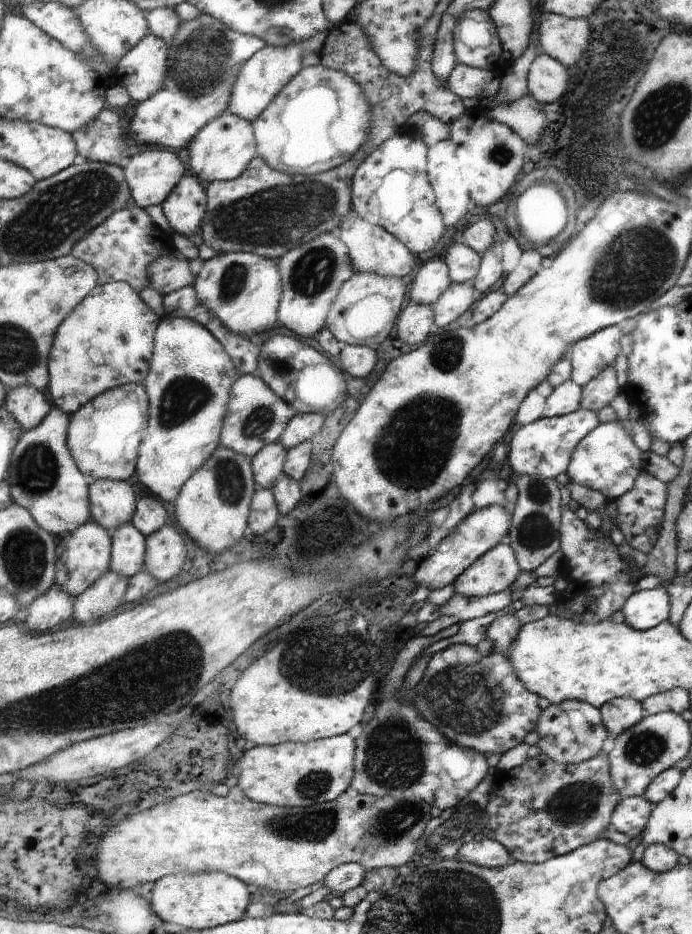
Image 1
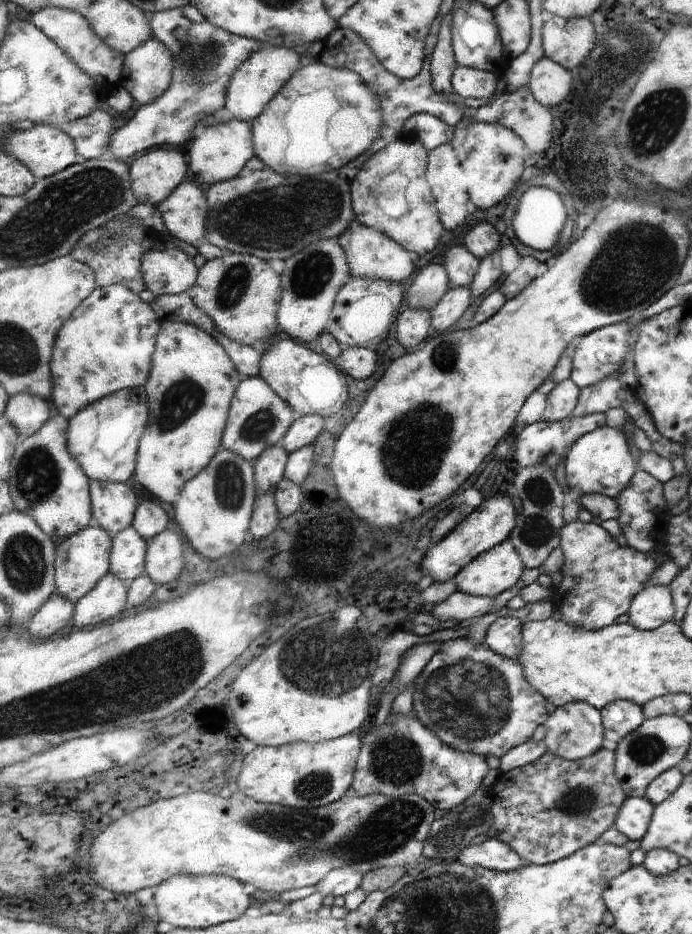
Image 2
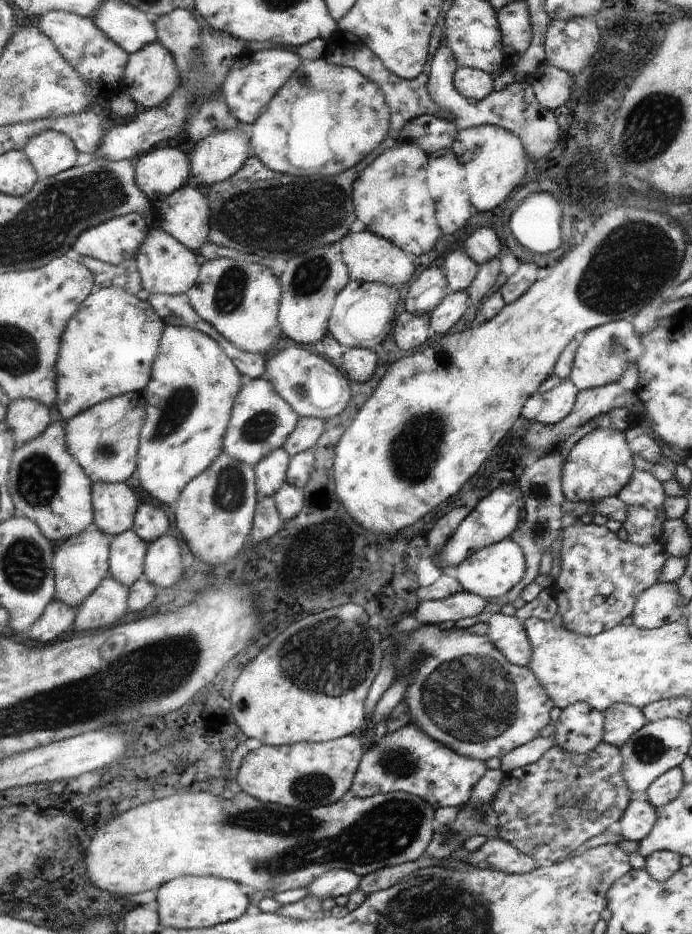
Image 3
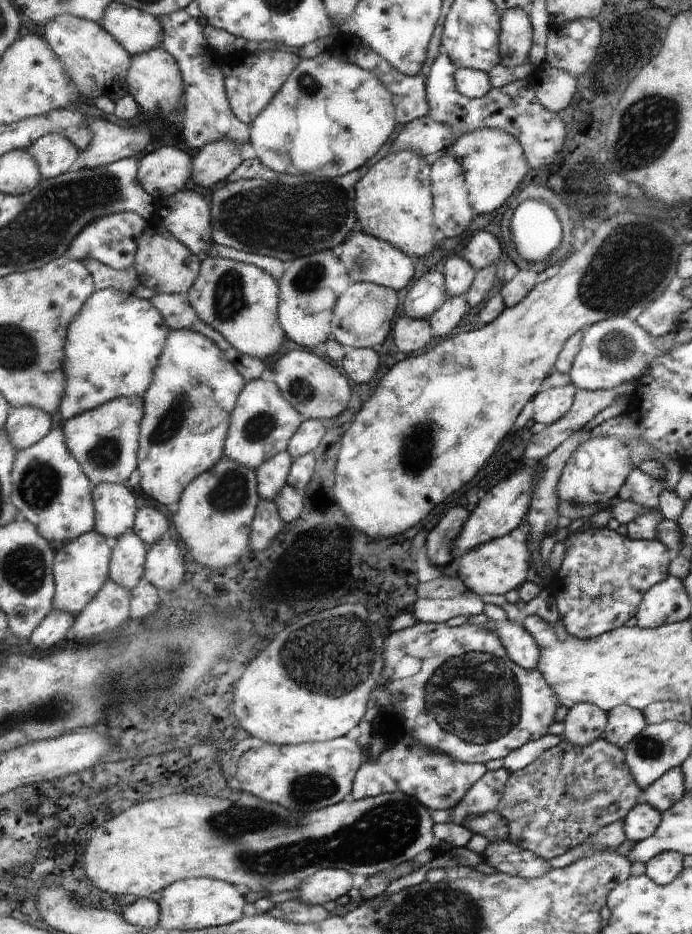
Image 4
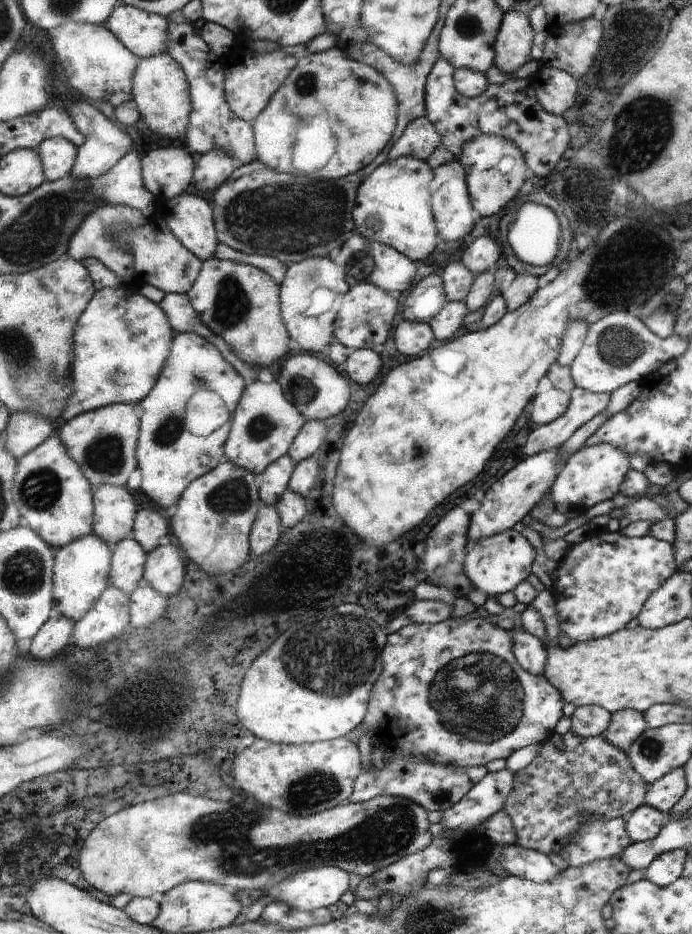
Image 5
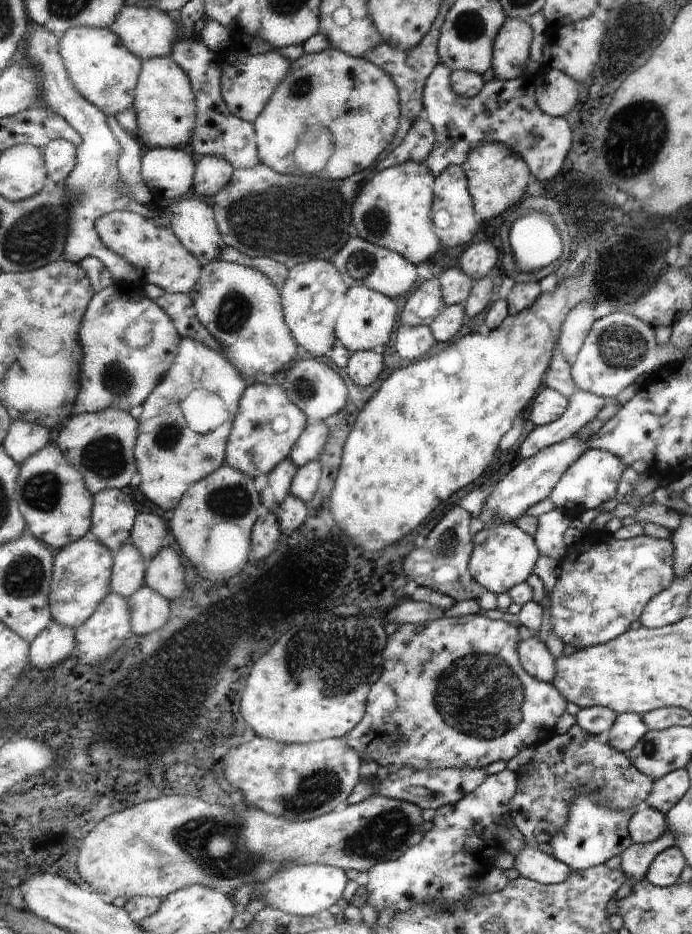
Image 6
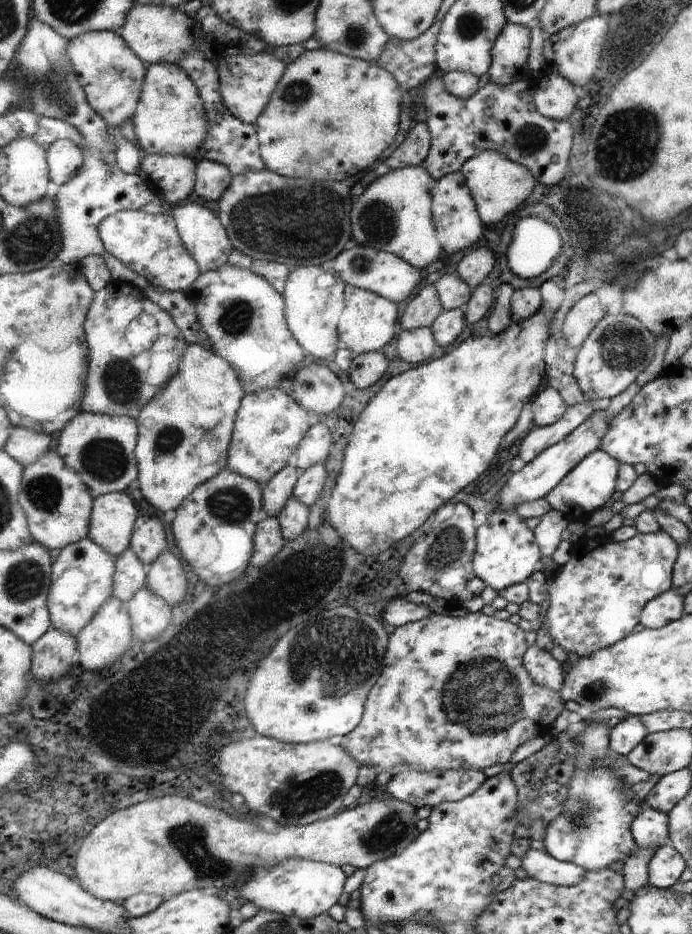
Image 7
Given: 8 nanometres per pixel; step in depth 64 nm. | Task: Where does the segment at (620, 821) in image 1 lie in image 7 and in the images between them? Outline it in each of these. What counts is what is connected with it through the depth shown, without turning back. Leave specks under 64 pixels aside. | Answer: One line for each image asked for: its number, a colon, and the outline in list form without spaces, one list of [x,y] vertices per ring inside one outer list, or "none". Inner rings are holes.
2: [[[627,798],[617,812],[615,830],[619,830],[627,840],[641,840],[651,824],[651,810],[655,806],[645,798]]]
3: [[[633,798],[629,804],[629,810],[625,816],[621,816],[617,834],[625,842],[641,842],[649,838],[649,832],[653,832],[653,826],[657,824],[657,810],[649,806],[645,798]]]
4: [[[637,802],[637,808],[633,808],[633,812],[625,816],[625,820],[621,820],[625,838],[635,844],[641,840],[649,840],[649,836],[653,836],[653,832],[657,832],[659,826],[661,826],[661,814],[645,802]]]
5: [[[641,806],[625,818],[627,834],[633,840],[633,844],[653,840],[661,834],[661,828],[665,828],[665,820],[669,820],[667,814],[661,814],[651,806]]]
6: [[[641,806],[629,820],[629,836],[633,844],[653,844],[667,832],[667,816],[655,808]]]
7: [[[643,808],[631,824],[631,834],[635,844],[643,850],[661,848],[669,842],[669,816],[659,810]]]

